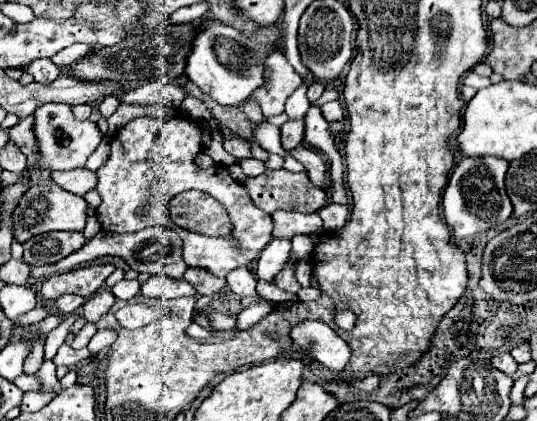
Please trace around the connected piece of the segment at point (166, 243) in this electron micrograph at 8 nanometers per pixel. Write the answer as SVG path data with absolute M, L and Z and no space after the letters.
M149 227L137 233L103 233L99 231L89 243L85 243L81 247L81 251L71 253L69 257L61 259L55 265L43 265L43 267L33 267L31 277L39 279L39 277L49 277L53 273L67 273L71 269L77 269L83 263L89 263L93 259L99 257L119 257L123 259L133 271L137 273L149 273L149 275L167 275L171 279L181 279L183 273L187 271L187 265L181 257L181 237L173 231L173 229L165 229L165 227Z

